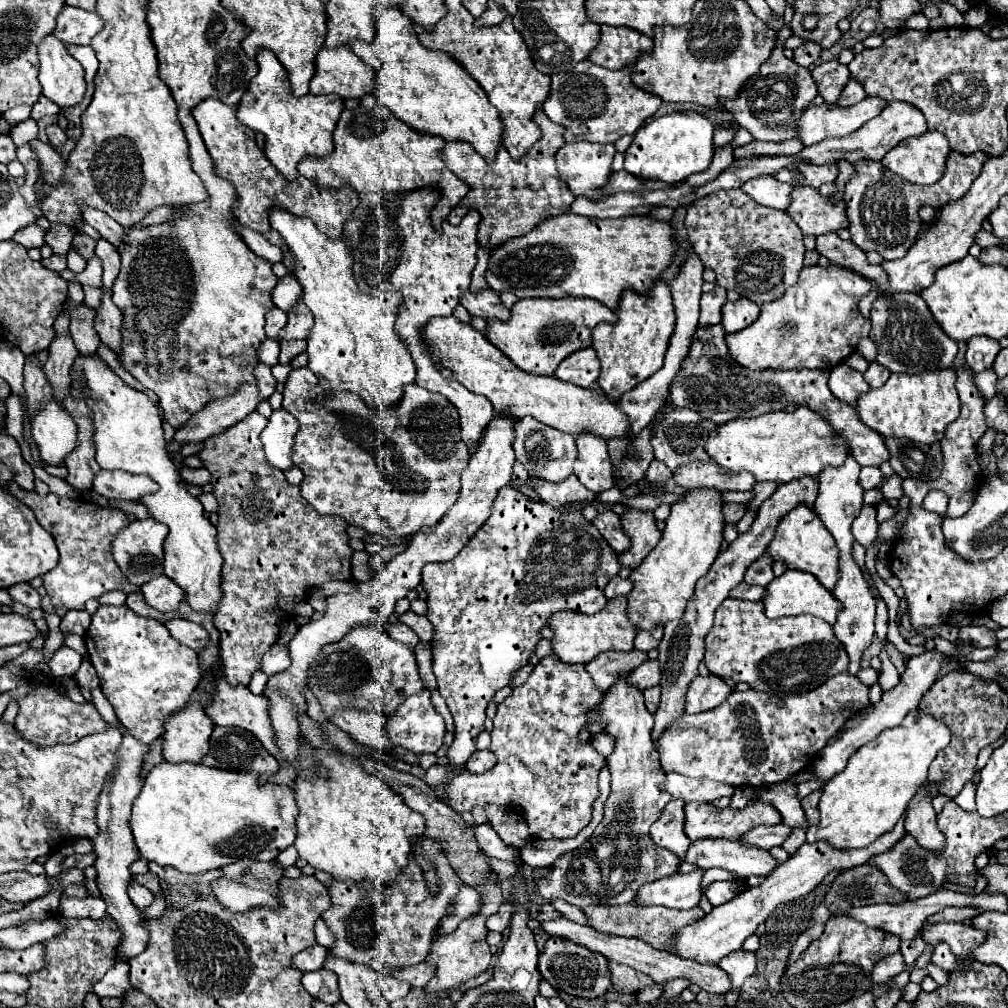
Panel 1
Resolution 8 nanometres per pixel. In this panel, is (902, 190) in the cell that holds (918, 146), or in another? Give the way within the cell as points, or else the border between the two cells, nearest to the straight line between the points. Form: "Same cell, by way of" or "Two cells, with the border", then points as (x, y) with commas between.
Two cells, with the border (881, 161), (887, 169), (900, 175), (900, 178), (904, 180), (916, 183), (917, 185), (934, 185), (943, 177), (952, 150)

